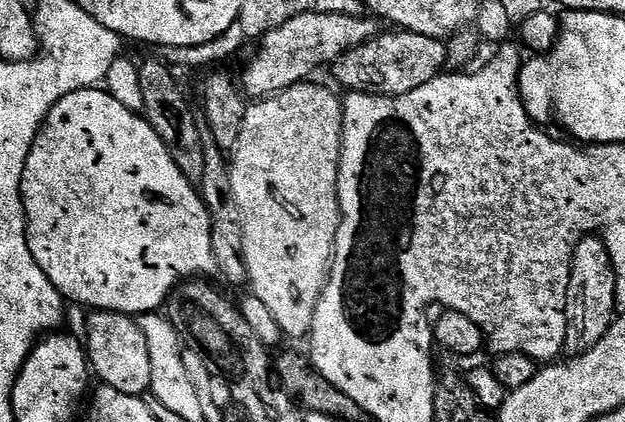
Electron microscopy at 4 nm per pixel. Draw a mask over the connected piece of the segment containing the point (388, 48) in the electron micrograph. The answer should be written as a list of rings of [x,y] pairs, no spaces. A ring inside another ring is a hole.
[[[404,29],[379,33],[361,47],[344,51],[336,61],[337,79],[349,89],[364,89],[378,95],[406,95],[437,78],[446,70],[449,51],[445,39],[427,37]]]

